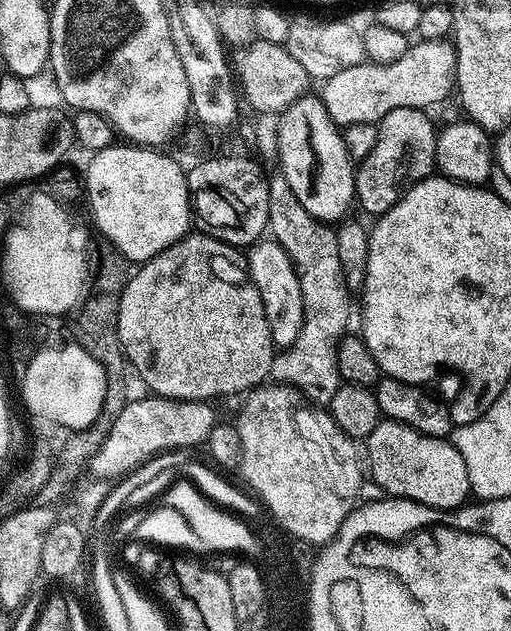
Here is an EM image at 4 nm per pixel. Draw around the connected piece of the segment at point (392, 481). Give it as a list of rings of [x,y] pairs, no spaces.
[[[383,419],[377,425],[377,429],[369,433],[369,437],[365,440],[365,463],[369,468],[370,478],[372,475],[376,485],[383,490],[380,492],[397,499],[412,499],[438,511],[453,511],[457,507],[464,506],[471,495],[469,469],[465,469],[465,457],[457,453],[457,449],[450,441],[417,433],[417,429],[392,419]]]

